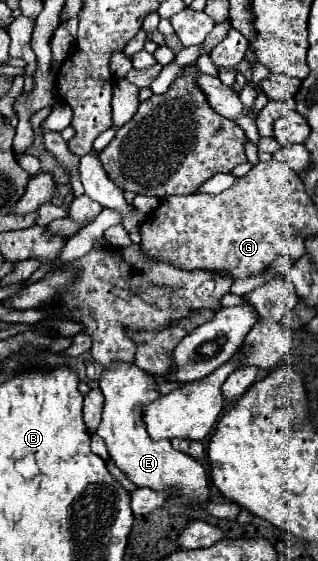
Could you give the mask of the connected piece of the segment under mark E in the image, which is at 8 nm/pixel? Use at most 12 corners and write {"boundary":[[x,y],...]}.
{"boundary":[[113,361],[97,435],[139,487],[207,499],[205,469],[151,439],[143,421],[161,393],[133,363]]}

